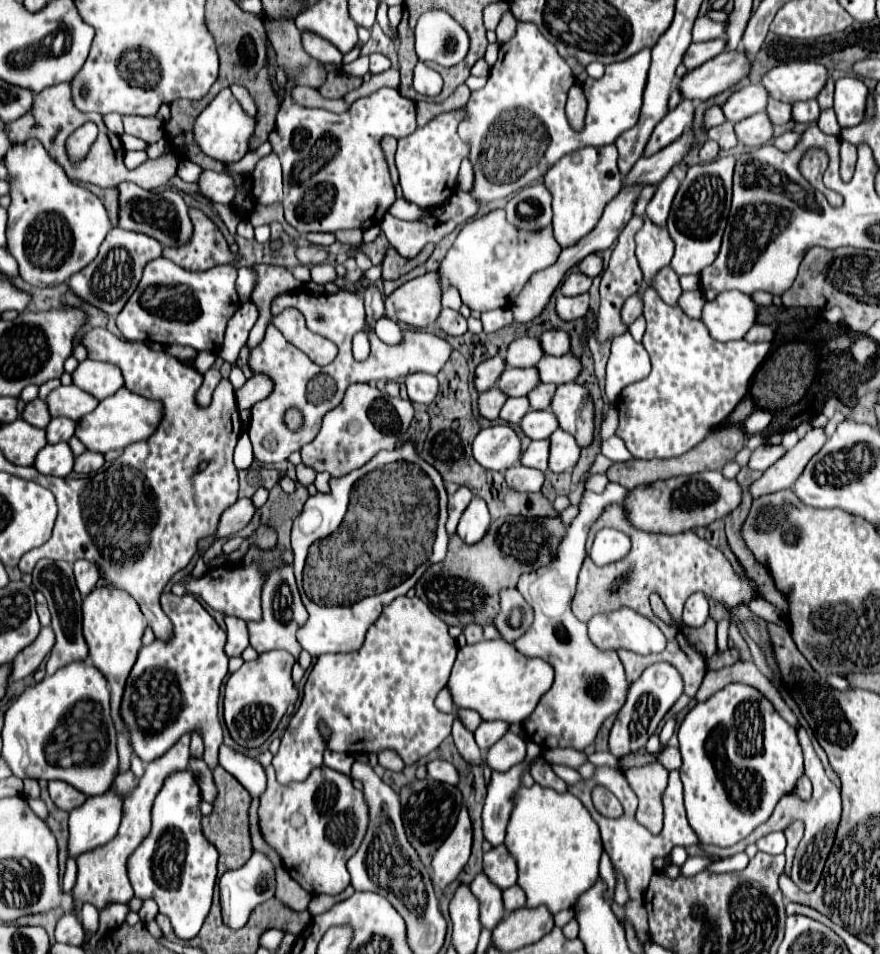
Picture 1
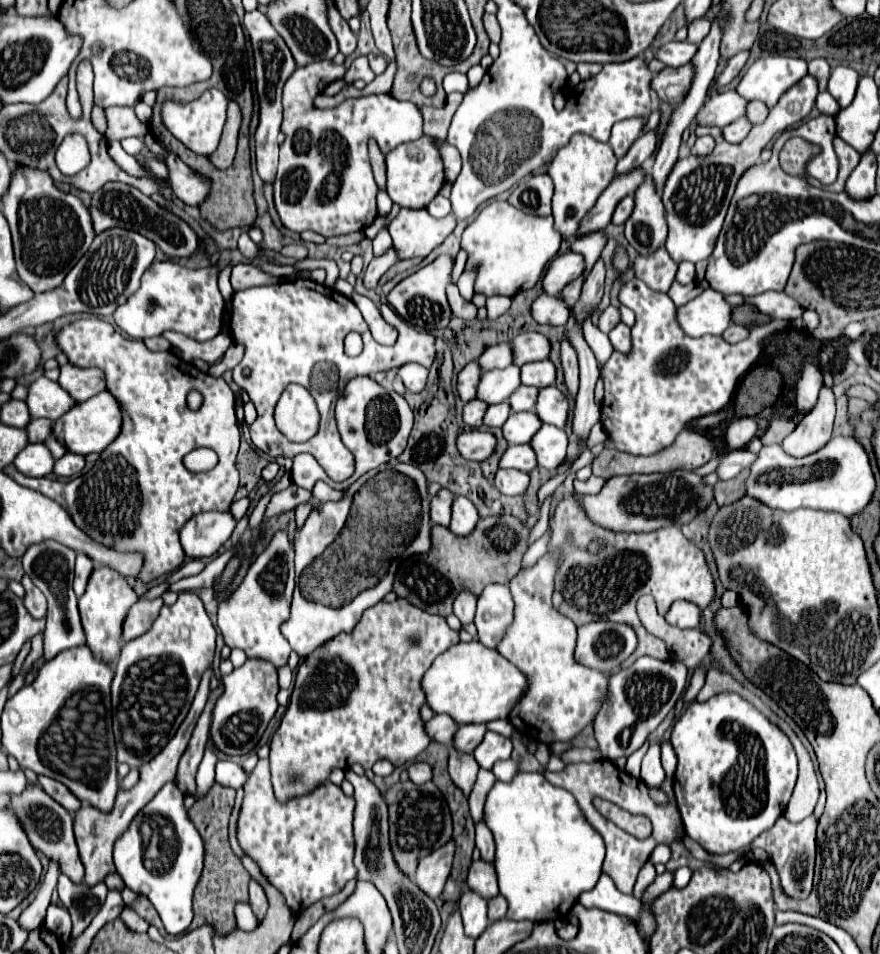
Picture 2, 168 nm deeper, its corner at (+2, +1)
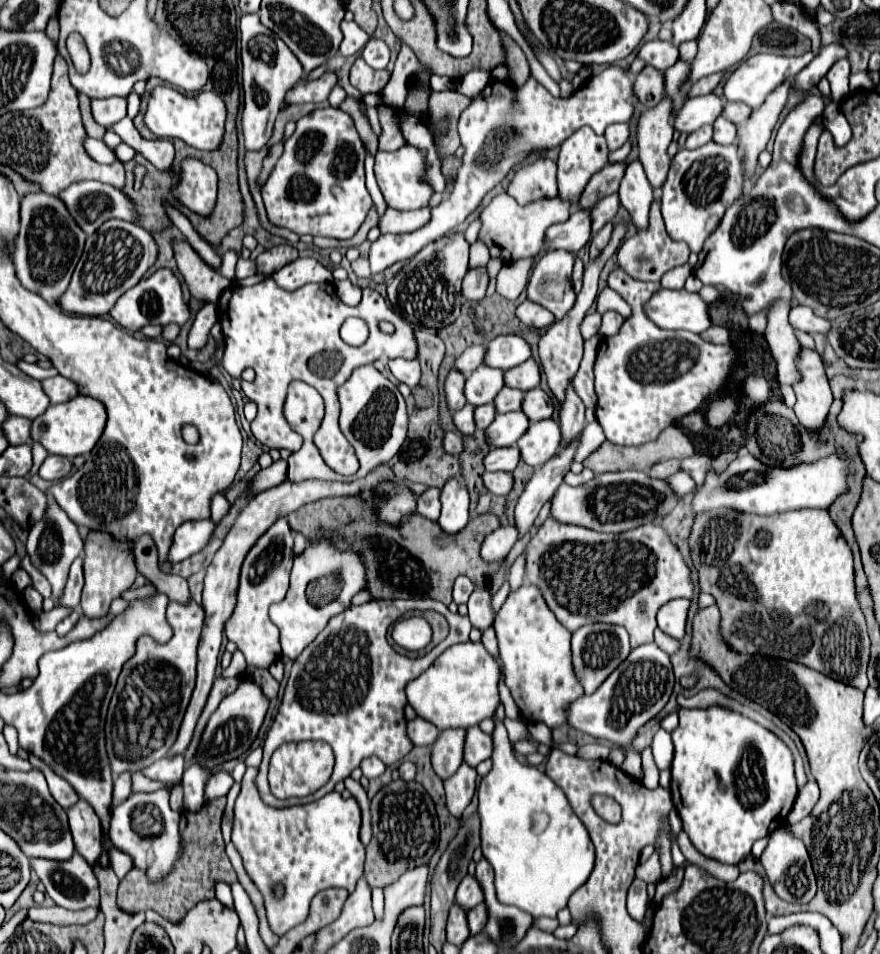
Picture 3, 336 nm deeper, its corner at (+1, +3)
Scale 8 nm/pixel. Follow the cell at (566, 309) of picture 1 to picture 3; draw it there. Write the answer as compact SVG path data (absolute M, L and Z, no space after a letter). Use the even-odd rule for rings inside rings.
M525 300L523 304L517 306L517 318L533 328L547 328L555 322L555 318L549 310L545 310L543 306L539 306L535 302L529 302L529 300Z

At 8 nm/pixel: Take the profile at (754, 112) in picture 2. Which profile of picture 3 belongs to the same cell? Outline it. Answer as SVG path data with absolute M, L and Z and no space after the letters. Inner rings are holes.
M727 102L725 106L725 118L729 118L735 124L743 124L751 116L751 108L741 104L741 102Z

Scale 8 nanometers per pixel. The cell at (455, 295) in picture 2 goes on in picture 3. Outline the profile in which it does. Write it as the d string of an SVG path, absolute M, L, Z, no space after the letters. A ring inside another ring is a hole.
M485 268L469 270L469 272L465 274L465 278L463 278L461 294L463 294L463 298L465 298L465 300L479 302L479 300L483 300L483 296L485 296L487 284L489 284L489 278L487 278Z

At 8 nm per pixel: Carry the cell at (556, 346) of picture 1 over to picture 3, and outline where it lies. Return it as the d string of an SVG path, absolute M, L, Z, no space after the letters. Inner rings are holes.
M505 334L505 336L497 336L493 342L487 344L485 364L493 368L509 370L529 360L529 356L531 356L531 346L523 336Z

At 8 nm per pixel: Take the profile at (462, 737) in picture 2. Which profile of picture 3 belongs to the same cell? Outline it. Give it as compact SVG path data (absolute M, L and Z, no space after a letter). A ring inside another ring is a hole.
M465 728L443 730L433 744L431 762L441 778L449 778L463 762L465 748Z

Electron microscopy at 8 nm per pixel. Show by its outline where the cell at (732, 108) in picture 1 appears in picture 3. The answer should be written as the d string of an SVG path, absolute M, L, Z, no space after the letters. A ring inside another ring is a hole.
M715 94L689 98L675 114L673 128L679 132L695 132L705 124L713 124L725 110L725 100Z

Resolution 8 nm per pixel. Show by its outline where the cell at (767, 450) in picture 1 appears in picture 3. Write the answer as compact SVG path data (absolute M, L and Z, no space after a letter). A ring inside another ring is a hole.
M695 454L693 458L681 460L681 464L683 464L683 470L693 476L697 486L703 486L705 478L707 478L707 472L713 472L713 456Z

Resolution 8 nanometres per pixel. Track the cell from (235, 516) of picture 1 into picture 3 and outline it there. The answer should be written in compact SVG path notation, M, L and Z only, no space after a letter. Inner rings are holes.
M211 518L181 524L173 538L169 562L183 562L185 558L191 558L193 554L201 552L209 544L215 528L217 524Z

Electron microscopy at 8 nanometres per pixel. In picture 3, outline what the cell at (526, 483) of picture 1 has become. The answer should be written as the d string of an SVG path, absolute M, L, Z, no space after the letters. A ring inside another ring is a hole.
M485 472L483 482L485 482L485 488L497 496L507 496L513 490L513 474L511 472Z

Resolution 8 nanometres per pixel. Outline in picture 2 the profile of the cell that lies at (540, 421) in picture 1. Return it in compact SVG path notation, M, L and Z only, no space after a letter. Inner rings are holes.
M534 412L510 414L502 426L502 434L508 444L526 444L540 426L542 422L536 418Z

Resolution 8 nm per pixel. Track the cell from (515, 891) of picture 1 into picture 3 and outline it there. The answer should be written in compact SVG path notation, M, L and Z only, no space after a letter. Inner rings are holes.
M485 902L479 904L479 906L475 906L475 908L471 908L467 912L467 918L469 918L469 930L471 930L471 934L479 934L485 928L485 922L489 918Z

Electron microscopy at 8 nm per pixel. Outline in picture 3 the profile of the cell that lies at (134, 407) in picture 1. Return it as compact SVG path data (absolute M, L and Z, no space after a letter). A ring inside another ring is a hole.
M77 396L69 402L49 406L49 410L45 414L41 414L41 418L35 418L33 428L31 428L31 438L41 442L49 454L75 458L79 454L87 454L95 448L97 440L101 438L101 434L105 430L105 424L107 424L105 406L97 398Z

